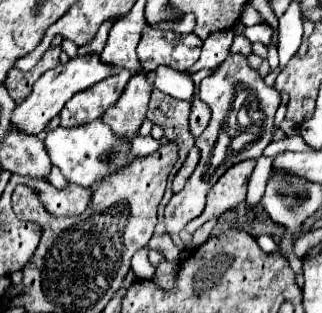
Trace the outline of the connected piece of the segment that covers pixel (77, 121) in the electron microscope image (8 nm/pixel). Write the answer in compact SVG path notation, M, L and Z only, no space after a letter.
M122 69L120 73L114 73L108 79L98 81L96 85L92 85L92 89L84 89L84 93L76 93L76 97L72 97L68 105L64 105L60 113L60 125L74 127L100 119L102 113L112 103L118 101L130 77L132 73L128 69Z

